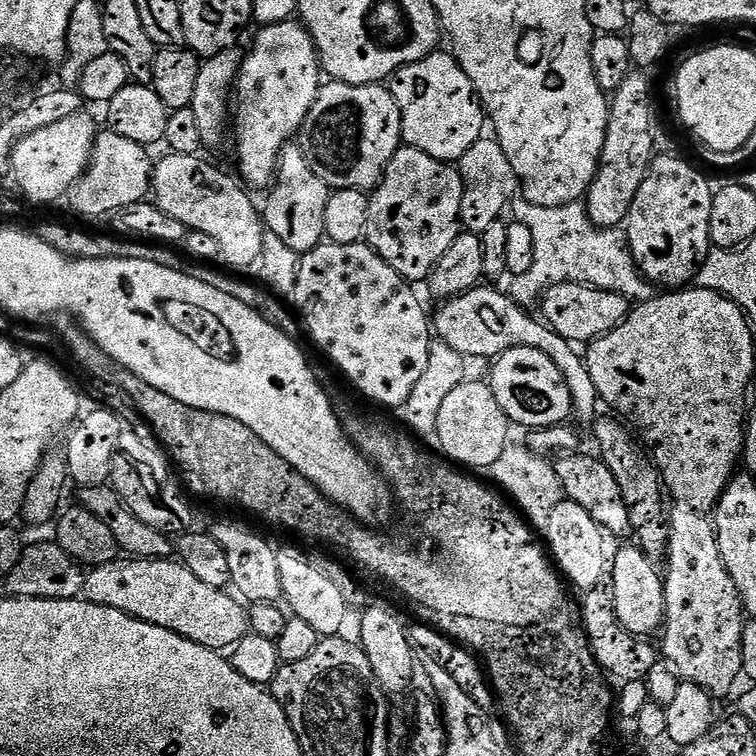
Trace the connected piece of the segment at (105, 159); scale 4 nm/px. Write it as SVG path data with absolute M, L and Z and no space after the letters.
M111 130L101 131L96 138L94 159L88 171L80 177L80 181L72 187L70 201L72 208L80 216L108 216L120 212L126 206L145 203L152 190L153 157L148 157L149 149L138 142L130 142L130 138L122 138L122 134Z

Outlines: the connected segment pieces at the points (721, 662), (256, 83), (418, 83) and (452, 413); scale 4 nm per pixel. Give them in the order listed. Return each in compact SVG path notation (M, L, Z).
M676 510L680 512L671 513L668 540L668 551L666 559L666 567L668 566L668 573L663 573L664 592L665 592L665 616L662 627L662 635L664 634L664 650L662 648L663 658L674 662L681 681L696 684L699 688L703 688L709 694L717 694L716 692L728 692L736 684L736 679L741 679L744 663L742 662L742 646L743 646L743 630L746 623L746 613L740 595L738 594L738 586L734 586L734 578L730 578L730 574L726 570L726 562L722 562L722 554L718 550L718 538L716 537L716 530L713 521L707 515L691 510Z
M295 19L283 20L277 24L265 24L259 31L260 33L257 34L256 41L253 42L252 49L249 50L248 56L246 52L246 55L240 61L240 77L236 79L234 89L234 128L236 124L236 160L240 163L240 172L238 171L239 179L243 181L249 189L264 188L263 190L268 190L271 189L276 178L276 170L280 166L280 153L297 139L300 127L306 122L306 118L318 98L322 87L322 69L320 66L320 55L316 53L312 36L308 33L303 23L297 22Z
M448 50L431 52L426 58L414 62L410 66L400 68L391 77L392 96L398 102L398 110L402 118L402 140L407 147L422 150L422 154L430 154L430 158L438 158L445 162L458 162L474 142L478 142L486 132L486 117L476 95L470 78L462 70L462 66Z
M471 380L453 390L446 402L442 402L442 410L438 410L436 434L441 439L439 451L457 465L490 470L510 444L510 421L502 406L498 406L498 398L494 398L491 387L485 381L483 384L480 380Z

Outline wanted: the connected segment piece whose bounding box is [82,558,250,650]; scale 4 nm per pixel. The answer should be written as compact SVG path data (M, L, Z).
M117 558L108 564L95 565L85 575L82 596L92 604L110 606L142 622L172 630L190 642L198 642L198 646L228 650L250 628L250 616L245 605L235 595L232 597L228 594L225 589L205 586L196 575L190 574L186 565L172 558Z

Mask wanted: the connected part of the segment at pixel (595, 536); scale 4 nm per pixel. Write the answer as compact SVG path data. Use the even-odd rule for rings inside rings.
M567 498L558 502L551 511L547 524L543 525L542 532L548 535L546 544L555 567L563 573L573 589L587 590L602 583L610 560L609 550L607 552L604 549L606 533L598 526L598 522L594 522L594 518L590 518L590 514L586 514L586 510L582 510L582 506L578 506L578 502Z

